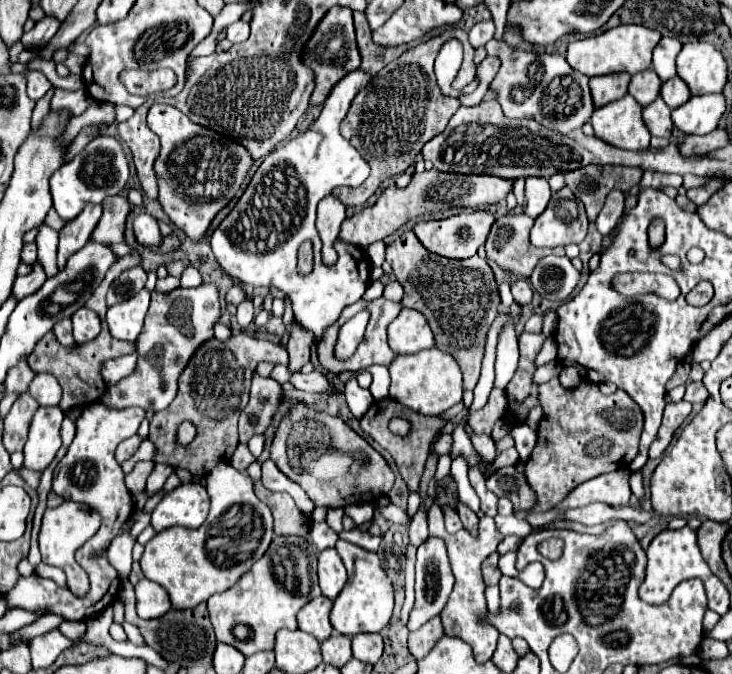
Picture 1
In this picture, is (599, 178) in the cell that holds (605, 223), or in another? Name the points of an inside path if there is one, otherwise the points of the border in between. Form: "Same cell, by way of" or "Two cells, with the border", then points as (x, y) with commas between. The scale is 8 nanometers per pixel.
Two cells, with the border (595, 222), (596, 218), (599, 216), (599, 213), (603, 210), (607, 195), (611, 191), (619, 190), (625, 194)

